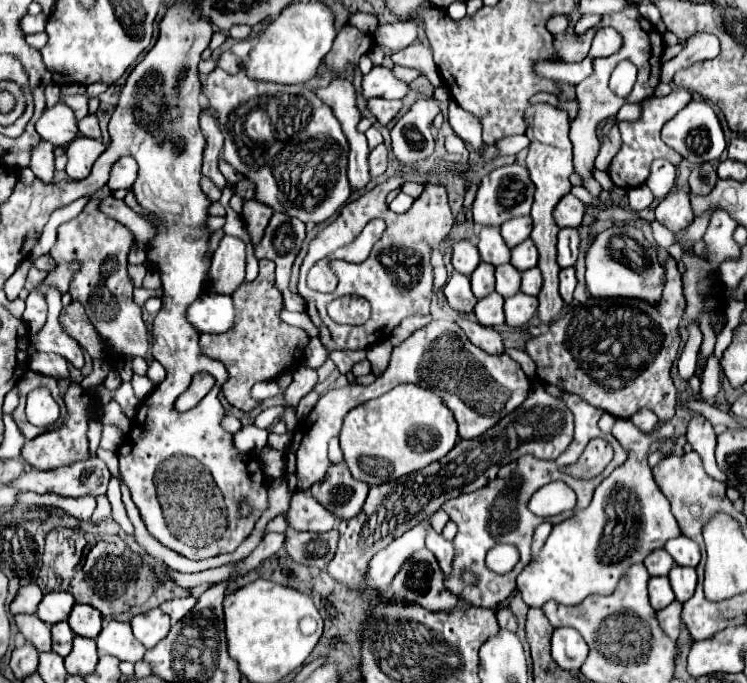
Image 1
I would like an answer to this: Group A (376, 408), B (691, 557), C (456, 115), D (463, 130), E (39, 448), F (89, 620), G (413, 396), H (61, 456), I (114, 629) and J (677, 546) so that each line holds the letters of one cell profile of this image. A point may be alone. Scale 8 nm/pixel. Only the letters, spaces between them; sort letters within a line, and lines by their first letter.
A G
B J
C D
E H
F
I

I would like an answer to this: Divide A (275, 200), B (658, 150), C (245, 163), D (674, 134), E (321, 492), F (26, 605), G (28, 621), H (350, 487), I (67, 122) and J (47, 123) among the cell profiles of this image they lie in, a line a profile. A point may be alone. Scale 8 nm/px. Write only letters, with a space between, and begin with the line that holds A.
A C
B
D
E H
F
G
I J

